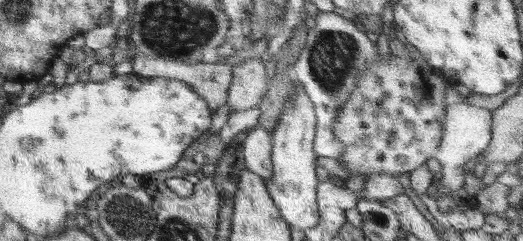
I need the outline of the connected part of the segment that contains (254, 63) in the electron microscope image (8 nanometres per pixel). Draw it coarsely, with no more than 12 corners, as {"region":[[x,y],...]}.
{"region":[[242,56],[232,71],[232,112],[258,106],[268,75],[260,58]]}

